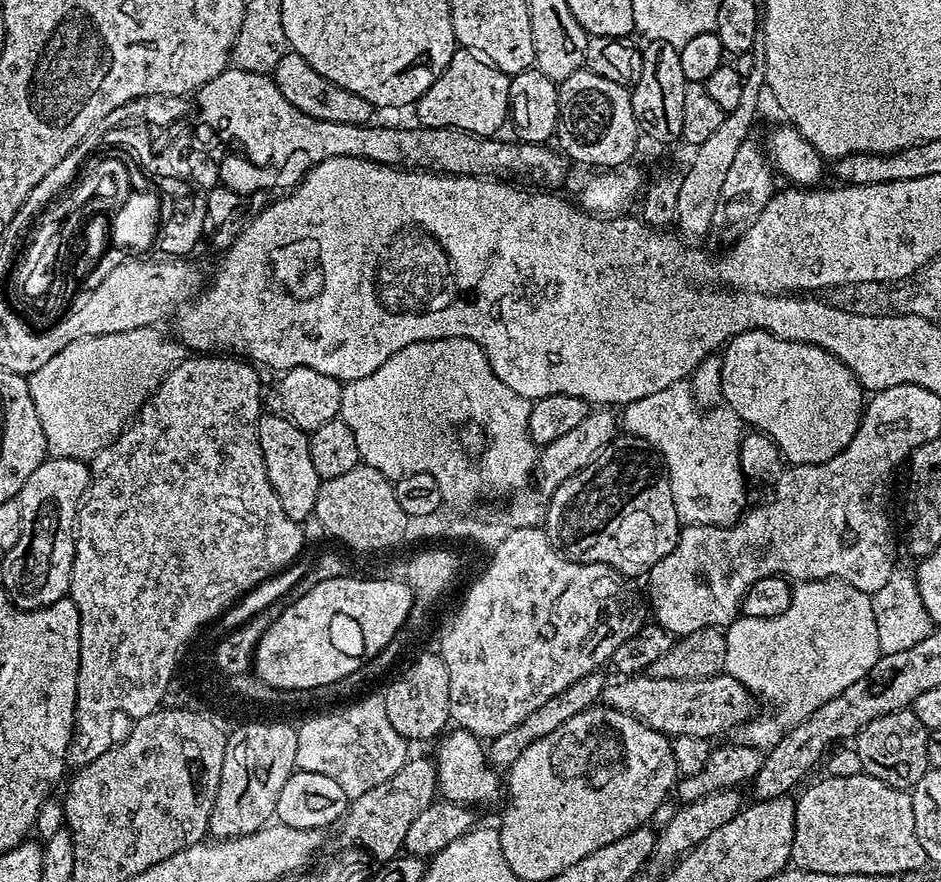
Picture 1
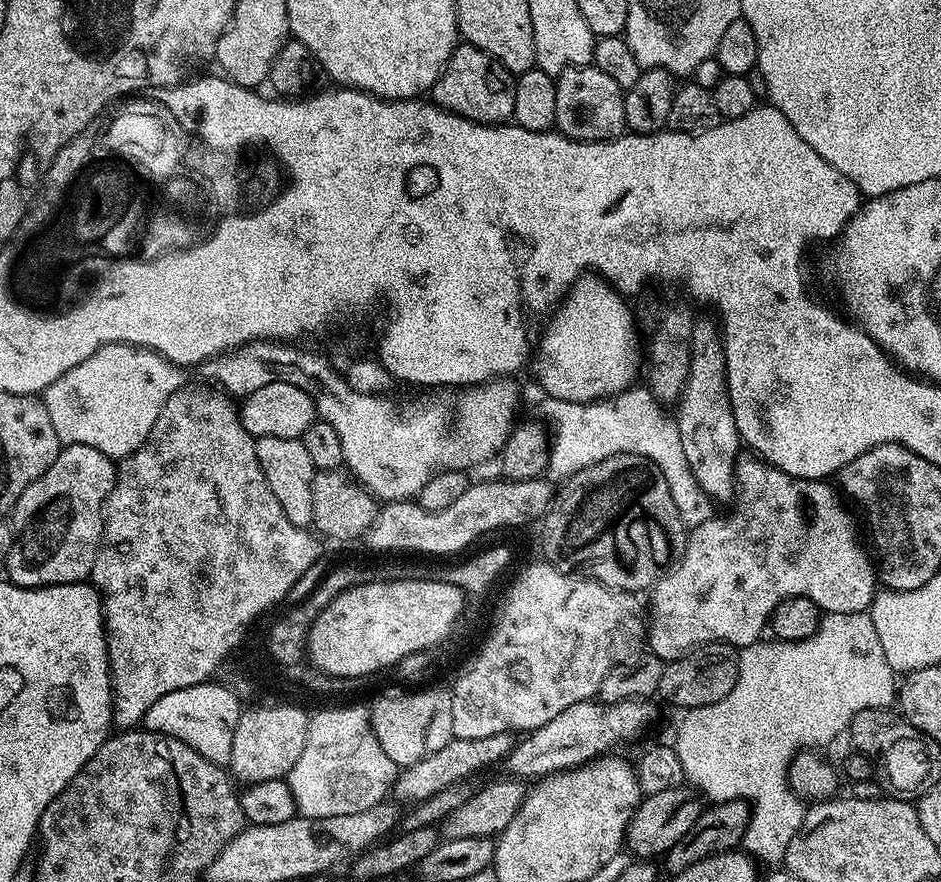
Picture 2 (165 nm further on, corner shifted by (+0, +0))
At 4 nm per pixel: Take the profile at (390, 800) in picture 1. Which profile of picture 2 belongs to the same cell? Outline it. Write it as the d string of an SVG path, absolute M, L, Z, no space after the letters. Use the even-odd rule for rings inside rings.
M511 732L490 734L490 738L462 738L461 740L453 738L450 742L446 742L446 746L442 746L442 750L434 750L434 754L422 758L422 762L401 767L396 773L391 795L401 805L418 805L434 794L438 794L439 791L464 782L460 780L474 775L479 768L486 768L490 764L498 763L499 760L501 763L517 743L517 737Z

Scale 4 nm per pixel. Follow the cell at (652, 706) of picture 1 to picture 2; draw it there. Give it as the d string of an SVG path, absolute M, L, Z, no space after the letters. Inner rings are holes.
M596 700L575 703L523 737L508 754L506 765L511 775L529 780L581 767L598 755L607 753L604 751L613 744L638 735L644 724L652 721L655 716L656 708L648 700L623 700L612 704Z

